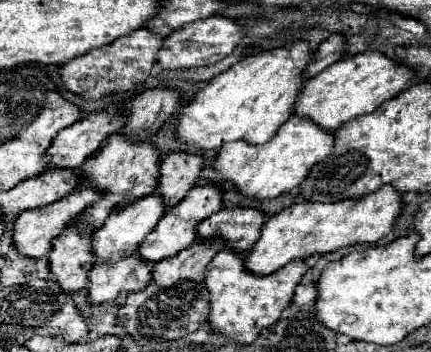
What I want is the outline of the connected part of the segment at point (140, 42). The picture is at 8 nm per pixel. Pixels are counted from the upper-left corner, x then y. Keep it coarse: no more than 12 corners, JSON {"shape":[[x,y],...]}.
{"shape":[[139,28],[59,68],[99,100],[139,86],[163,36]]}

